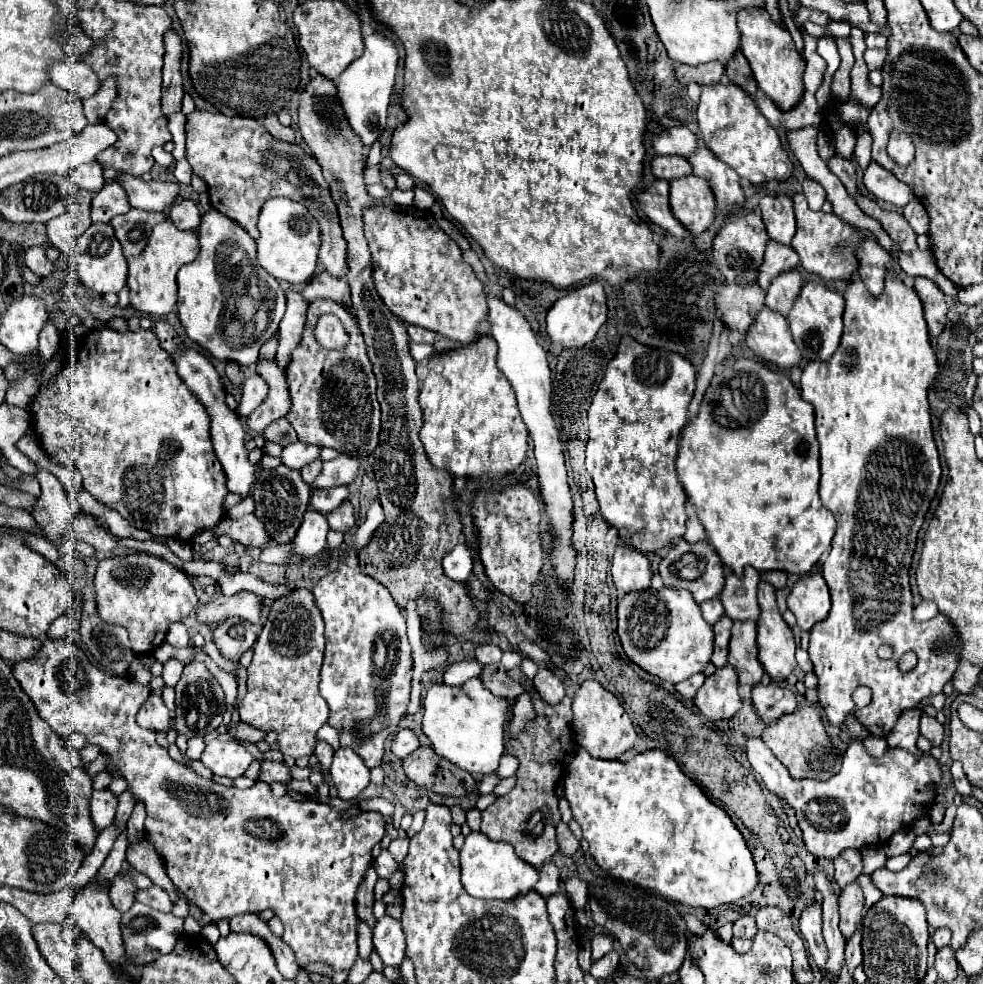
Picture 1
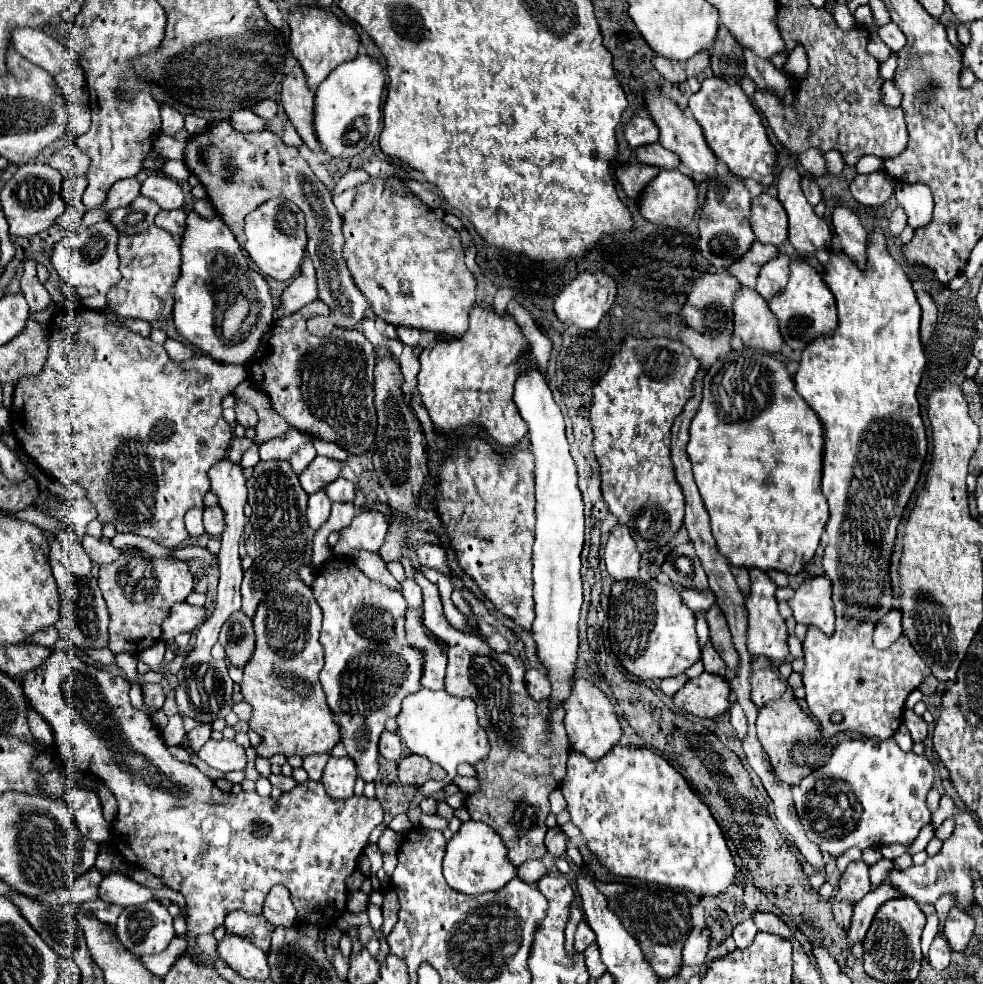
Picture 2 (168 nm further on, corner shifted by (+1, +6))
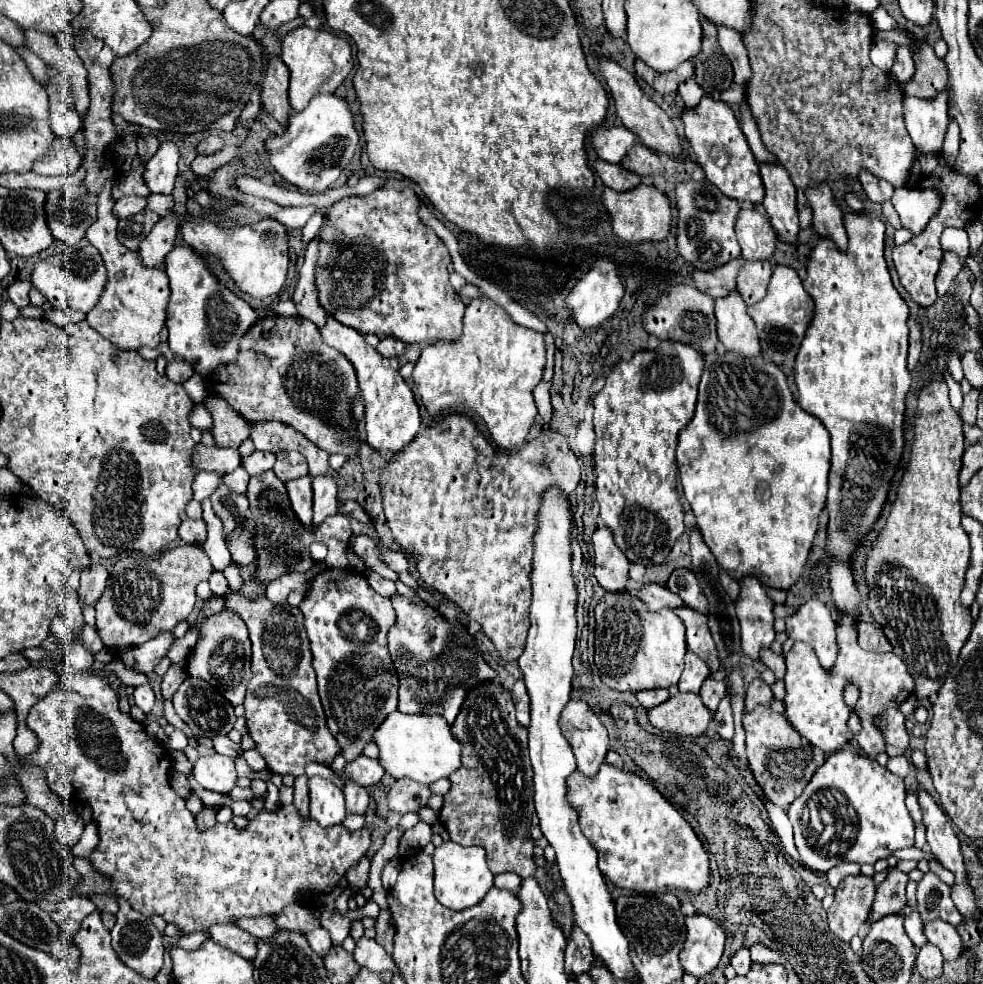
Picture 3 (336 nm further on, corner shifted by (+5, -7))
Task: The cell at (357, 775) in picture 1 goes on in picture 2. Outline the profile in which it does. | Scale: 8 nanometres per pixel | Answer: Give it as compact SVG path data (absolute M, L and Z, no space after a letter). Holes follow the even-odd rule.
M331 756L323 770L323 786L331 798L351 798L357 780L357 766L349 756Z

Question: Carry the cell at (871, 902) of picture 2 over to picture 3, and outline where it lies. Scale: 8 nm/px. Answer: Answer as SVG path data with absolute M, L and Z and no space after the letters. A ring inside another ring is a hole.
M897 869L887 873L887 879L881 885L877 885L875 903L871 909L871 921L903 911L903 905L907 903L905 885L907 885L907 873Z

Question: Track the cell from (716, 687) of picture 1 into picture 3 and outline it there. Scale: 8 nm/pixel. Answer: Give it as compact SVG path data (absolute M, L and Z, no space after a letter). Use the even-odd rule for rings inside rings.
M679 693L669 697L663 705L651 707L647 711L647 719L655 729L699 737L711 721L711 711L703 705L697 693Z

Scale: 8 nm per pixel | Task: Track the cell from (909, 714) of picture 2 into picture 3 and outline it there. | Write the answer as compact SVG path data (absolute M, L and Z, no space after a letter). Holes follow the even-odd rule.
M885 709L881 717L877 717L877 727L883 729L885 735L885 753L889 757L905 755L909 747L909 735L905 731L905 717L899 709Z

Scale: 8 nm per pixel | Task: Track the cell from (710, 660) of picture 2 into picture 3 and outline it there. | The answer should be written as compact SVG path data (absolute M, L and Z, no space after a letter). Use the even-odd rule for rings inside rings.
M709 677L709 679L703 683L699 695L701 695L701 701L705 703L705 707L707 707L711 713L715 713L719 701L725 697L725 693L727 693L725 683L723 683L723 681L715 681L713 677Z

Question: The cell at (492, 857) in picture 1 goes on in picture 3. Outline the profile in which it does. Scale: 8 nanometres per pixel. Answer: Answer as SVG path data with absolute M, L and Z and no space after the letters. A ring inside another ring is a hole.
M453 841L439 845L433 853L435 867L435 899L449 909L467 909L477 905L493 887L493 873L487 867L483 847L463 847Z

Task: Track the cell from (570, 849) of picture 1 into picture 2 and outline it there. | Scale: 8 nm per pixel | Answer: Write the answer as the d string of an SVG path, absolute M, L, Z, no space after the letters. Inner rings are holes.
M549 828L545 836L545 846L551 856L561 858L567 854L567 836L559 828Z

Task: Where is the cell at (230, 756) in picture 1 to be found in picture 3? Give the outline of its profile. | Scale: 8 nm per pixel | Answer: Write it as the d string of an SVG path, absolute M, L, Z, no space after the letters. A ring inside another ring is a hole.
M219 753L199 757L193 765L193 777L203 789L215 793L229 793L237 781L235 763Z

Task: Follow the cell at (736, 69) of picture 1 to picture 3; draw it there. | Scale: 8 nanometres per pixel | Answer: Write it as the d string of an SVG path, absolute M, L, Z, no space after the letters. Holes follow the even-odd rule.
M701 17L703 37L701 37L701 53L695 57L695 81L697 85L713 99L719 97L723 89L733 83L733 69L729 59L717 45L717 29L715 25Z

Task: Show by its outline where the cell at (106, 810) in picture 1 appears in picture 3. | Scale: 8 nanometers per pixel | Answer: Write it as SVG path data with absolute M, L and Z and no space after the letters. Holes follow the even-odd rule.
M69 811L67 817L63 817L61 821L57 821L57 825L55 825L55 837L57 837L57 841L63 847L73 849L77 845L79 837L81 837L81 833L83 833L83 827L85 827L85 823L79 817L79 813L77 811Z

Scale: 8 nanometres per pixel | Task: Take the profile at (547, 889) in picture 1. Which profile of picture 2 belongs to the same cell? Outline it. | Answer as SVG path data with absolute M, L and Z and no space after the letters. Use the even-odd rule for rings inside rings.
M529 860L527 864L523 864L523 866L519 866L517 868L519 872L519 878L523 880L523 882L529 882L529 884L533 884L535 886L535 882L537 880L541 880L541 876L545 876L547 874L547 868L543 866L543 862L541 860Z

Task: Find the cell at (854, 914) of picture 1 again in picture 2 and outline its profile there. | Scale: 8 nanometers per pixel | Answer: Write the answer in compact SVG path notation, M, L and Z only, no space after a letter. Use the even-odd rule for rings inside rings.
M859 860L859 862L851 862L841 876L839 890L833 902L833 914L837 924L845 930L849 928L853 906L871 890L867 870L869 866L863 860Z

